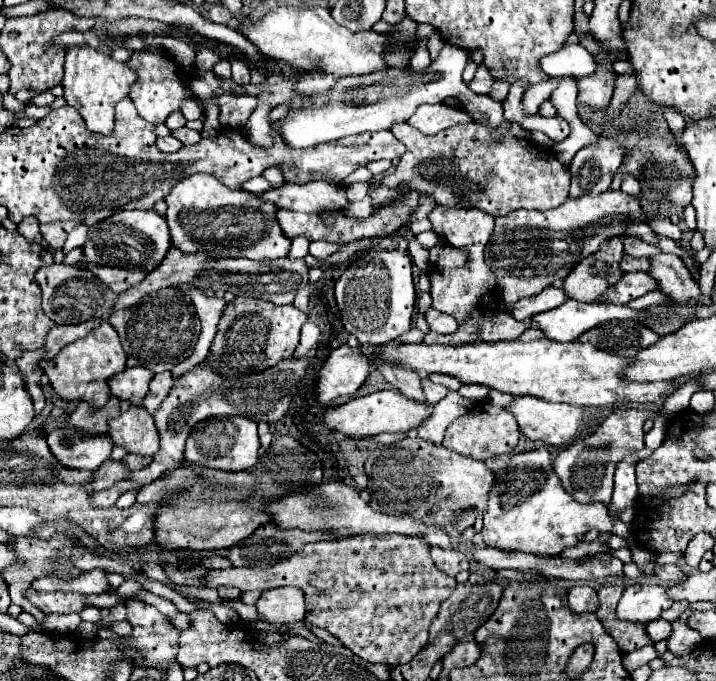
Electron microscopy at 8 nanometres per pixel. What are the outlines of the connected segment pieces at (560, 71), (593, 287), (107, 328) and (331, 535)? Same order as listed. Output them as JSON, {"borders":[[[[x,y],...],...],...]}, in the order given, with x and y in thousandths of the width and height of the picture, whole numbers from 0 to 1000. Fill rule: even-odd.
{"borders":[[[[806,62],[789,65],[784,73],[758,82],[753,88],[753,100],[764,112],[820,112],[831,103],[831,85]]],[[[848,352],[831,376],[809,385],[797,405],[792,405],[786,426],[792,435],[817,446],[851,446],[845,438],[848,426],[870,408],[870,352]]],[[[144,470],[119,496],[110,496],[108,502],[88,511],[77,526],[57,535],[57,540],[63,543],[71,567],[77,570],[77,576],[85,584],[91,584],[91,587],[119,587],[124,593],[133,593],[133,599],[135,596],[144,599],[152,587],[149,558],[158,549],[172,546],[177,540],[175,532],[177,532],[177,520],[169,511],[169,502],[166,502],[166,493],[163,493],[161,482],[149,470]]],[[[370,769],[359,775],[348,790],[337,793],[320,808],[320,822],[328,831],[351,831],[351,834],[376,834],[418,811],[429,796],[446,793],[468,793],[473,790],[468,781],[423,781],[423,778],[395,778],[384,775],[384,769]]]]}

